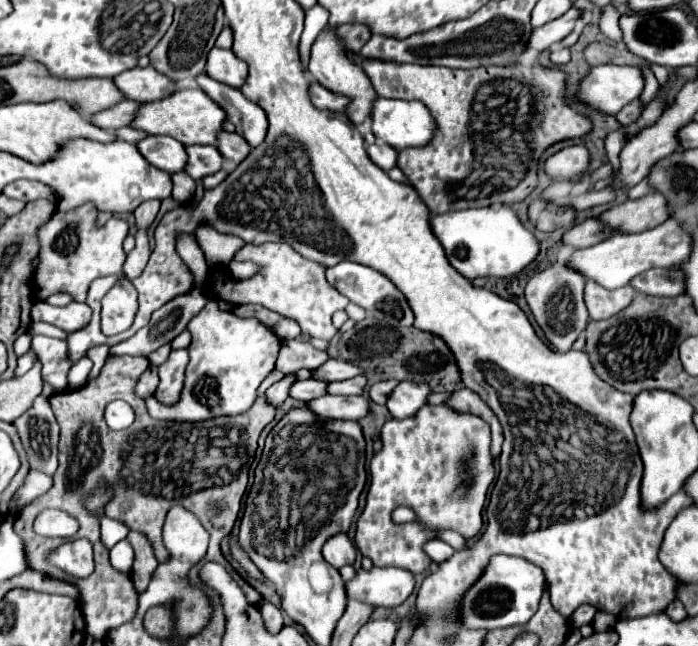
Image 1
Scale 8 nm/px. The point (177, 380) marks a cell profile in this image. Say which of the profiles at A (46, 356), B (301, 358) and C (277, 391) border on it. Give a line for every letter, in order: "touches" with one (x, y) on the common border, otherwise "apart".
A: apart
B: apart
C: apart

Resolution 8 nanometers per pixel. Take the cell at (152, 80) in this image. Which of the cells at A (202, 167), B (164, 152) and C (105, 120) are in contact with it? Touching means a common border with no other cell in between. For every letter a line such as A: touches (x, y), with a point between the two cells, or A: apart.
A: apart
B: apart
C: touches (133, 99)

